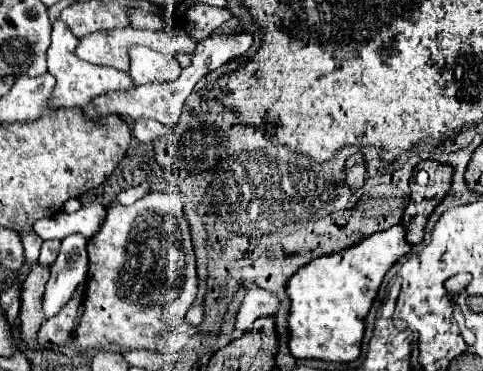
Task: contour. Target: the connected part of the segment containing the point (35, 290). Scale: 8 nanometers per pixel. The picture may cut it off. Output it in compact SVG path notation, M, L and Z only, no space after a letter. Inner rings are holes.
M35 263L31 272L23 281L23 287L21 287L21 313L19 313L19 319L21 319L23 339L25 339L27 347L31 347L31 349L43 349L37 343L37 331L43 323L41 297L43 297L45 283L47 283L49 277L49 268Z

